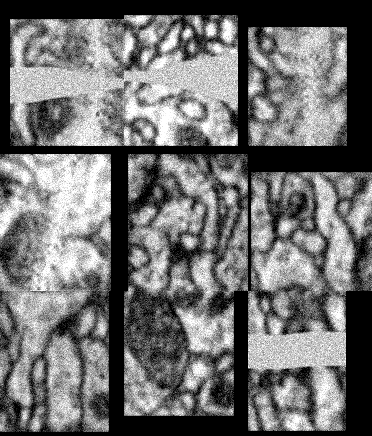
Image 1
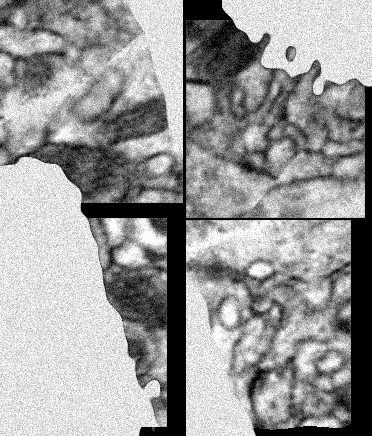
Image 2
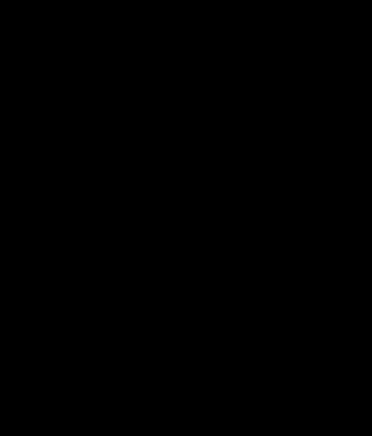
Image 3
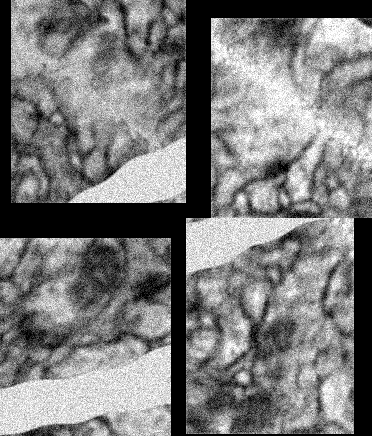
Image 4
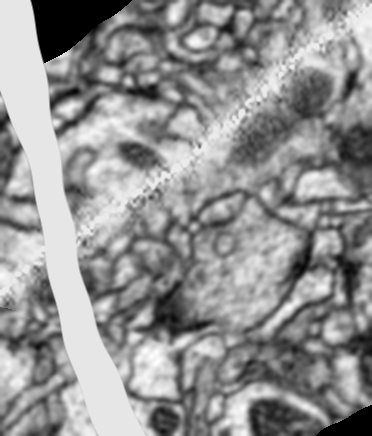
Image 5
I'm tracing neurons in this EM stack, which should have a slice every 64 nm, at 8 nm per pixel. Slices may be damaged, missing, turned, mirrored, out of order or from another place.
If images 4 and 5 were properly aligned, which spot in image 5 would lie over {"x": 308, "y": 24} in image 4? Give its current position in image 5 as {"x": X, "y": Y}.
{"x": 184, "y": 339}

